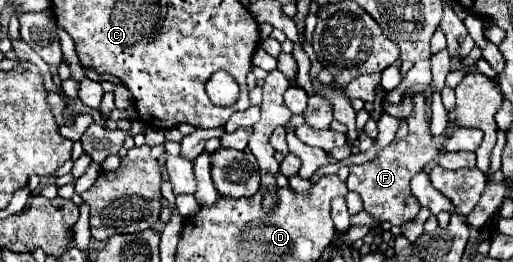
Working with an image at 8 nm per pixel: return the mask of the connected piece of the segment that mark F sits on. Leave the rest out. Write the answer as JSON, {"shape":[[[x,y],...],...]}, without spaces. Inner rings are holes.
{"shape":[[[421,91],[413,95],[413,111],[407,117],[409,135],[405,139],[393,139],[391,145],[385,147],[383,151],[379,151],[375,159],[371,159],[363,165],[351,167],[351,173],[347,179],[347,189],[361,195],[365,211],[371,213],[375,221],[381,221],[381,223],[389,221],[391,225],[403,225],[403,223],[415,219],[421,209],[419,201],[411,195],[409,181],[413,179],[413,175],[417,175],[425,165],[429,165],[443,151],[443,143],[451,135],[451,129],[453,129],[453,123],[449,121],[447,129],[445,129],[445,137],[443,135],[433,137],[429,131],[431,113],[427,111],[425,103],[427,103],[427,99]]]}

